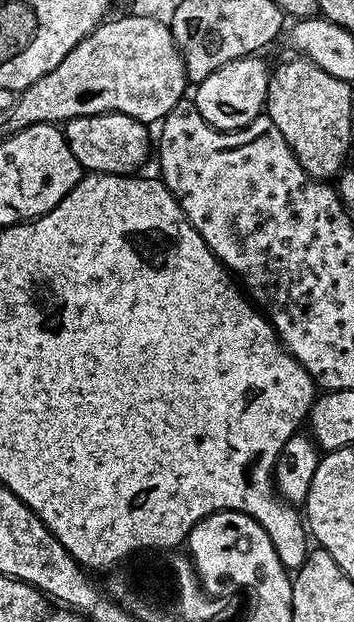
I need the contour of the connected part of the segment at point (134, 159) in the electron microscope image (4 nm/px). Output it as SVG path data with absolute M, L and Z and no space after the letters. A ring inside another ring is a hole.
M98 113L92 117L75 117L62 126L64 137L69 143L69 151L77 159L77 163L85 171L93 173L121 173L135 175L147 161L147 156L153 153L153 137L147 134L148 126L144 122L133 119L124 113Z

